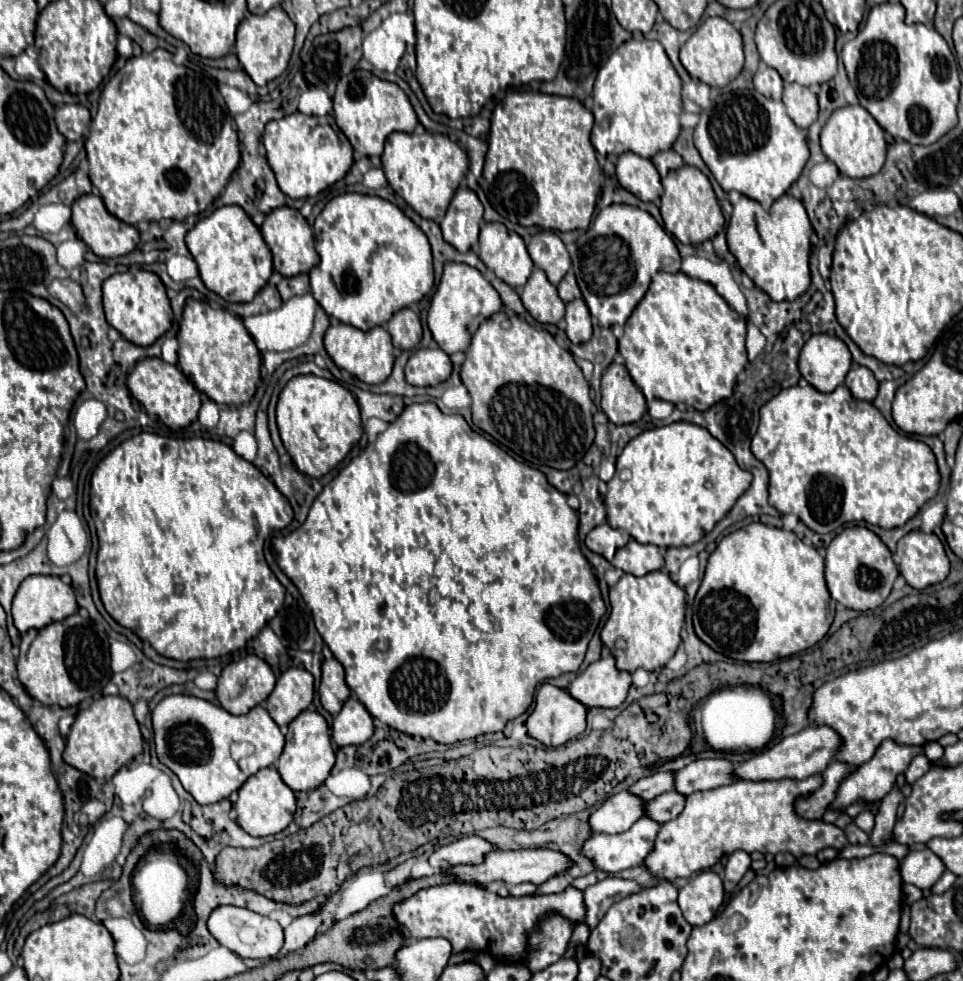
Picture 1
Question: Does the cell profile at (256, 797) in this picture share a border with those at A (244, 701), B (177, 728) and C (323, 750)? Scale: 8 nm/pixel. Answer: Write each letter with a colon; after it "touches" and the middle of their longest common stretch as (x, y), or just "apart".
A: apart
B: touches (253, 774)
C: touches (283, 780)

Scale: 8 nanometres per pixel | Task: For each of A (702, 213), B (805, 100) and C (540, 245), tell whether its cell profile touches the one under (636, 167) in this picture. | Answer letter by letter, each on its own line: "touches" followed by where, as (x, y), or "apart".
A: touches (662, 188)
B: apart
C: apart

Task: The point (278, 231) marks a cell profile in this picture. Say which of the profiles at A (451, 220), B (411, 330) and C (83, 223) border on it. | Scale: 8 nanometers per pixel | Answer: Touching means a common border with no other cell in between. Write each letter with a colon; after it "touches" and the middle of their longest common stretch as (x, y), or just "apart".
A: apart
B: apart
C: apart

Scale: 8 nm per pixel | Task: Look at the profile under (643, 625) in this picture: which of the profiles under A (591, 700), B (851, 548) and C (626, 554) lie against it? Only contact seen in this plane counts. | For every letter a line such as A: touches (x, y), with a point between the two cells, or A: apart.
A: touches (617, 668)
B: apart
C: touches (645, 574)

